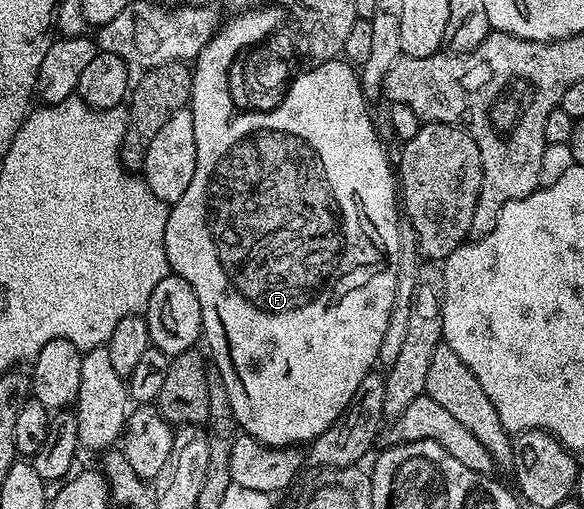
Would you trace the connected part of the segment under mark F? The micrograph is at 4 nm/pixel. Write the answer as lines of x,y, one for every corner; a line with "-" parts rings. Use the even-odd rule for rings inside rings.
228,22
216,32
194,61
190,109
194,118
194,142
197,143
197,169
185,194
169,207
164,245
169,269
175,275
186,278
186,282
194,286
194,294
198,294
204,327
202,340
205,345
208,343
207,351
215,371
222,374
239,431
254,437
267,448
290,448
311,442
324,433
348,409
354,390
358,390
358,382
362,382
366,373
373,371
380,359
382,334
386,334
386,322
390,322
400,261
402,216
398,211
398,180
376,137
376,128
368,113
370,104
360,89
360,78
353,65
334,58
328,68
320,68
320,72
304,76
304,80
292,88
288,104
272,116
236,116
236,112
232,112
232,104
228,104
228,92
224,92
224,68
228,68
228,59
236,47
238,26

